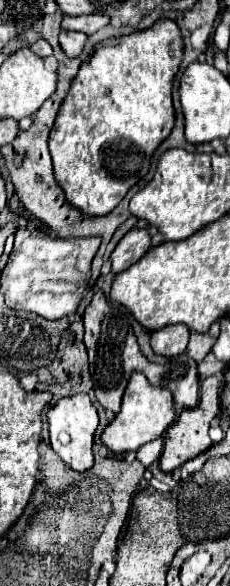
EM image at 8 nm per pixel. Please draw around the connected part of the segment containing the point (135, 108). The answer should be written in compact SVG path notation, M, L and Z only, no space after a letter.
M158 20L148 30L104 40L94 48L94 54L82 62L50 130L54 178L66 192L66 200L80 210L82 216L98 218L112 212L126 192L148 174L154 150L168 138L174 126L172 80L180 62L182 34L174 20Z

